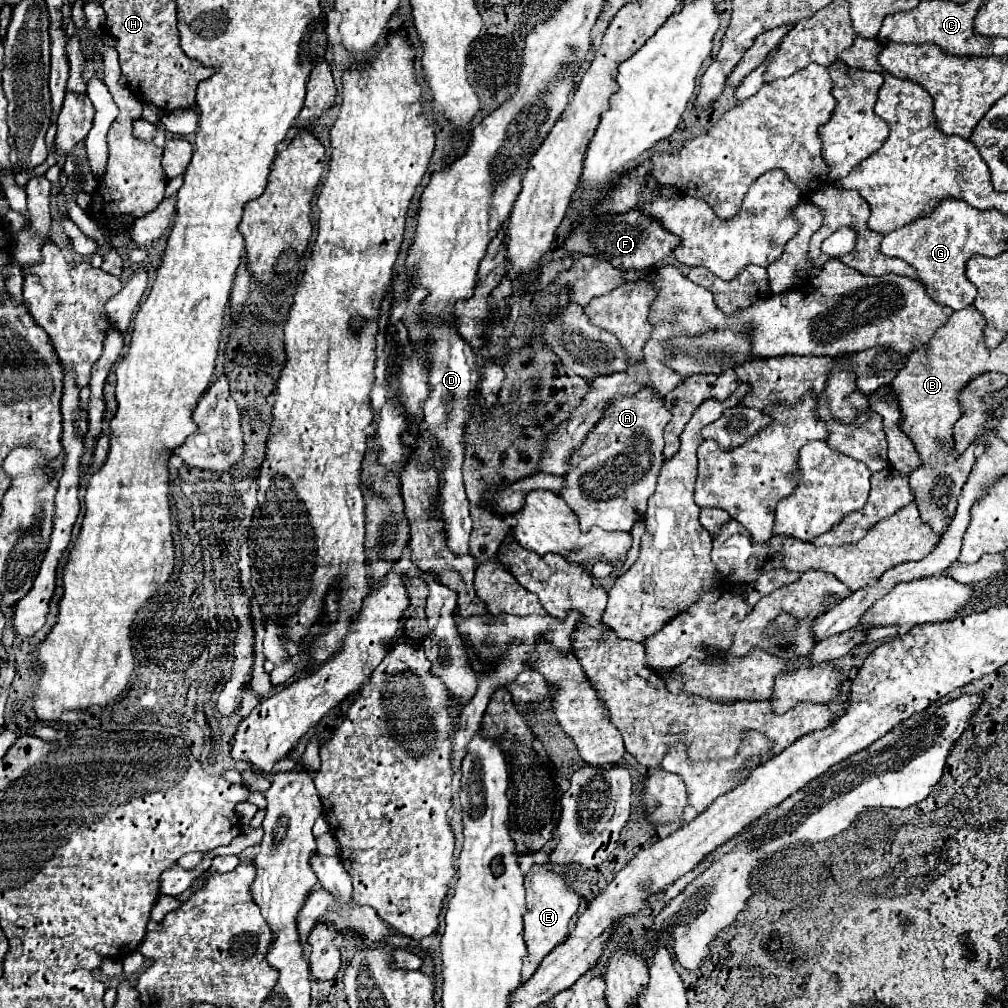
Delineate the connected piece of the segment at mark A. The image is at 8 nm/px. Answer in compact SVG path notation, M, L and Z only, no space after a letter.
M642 388L632 396L620 396L608 402L602 418L568 458L570 468L564 474L564 486L558 492L578 516L582 532L592 526L630 532L634 522L644 516L648 498L656 488L660 464L664 462L662 434L670 416L664 398L652 388Z

